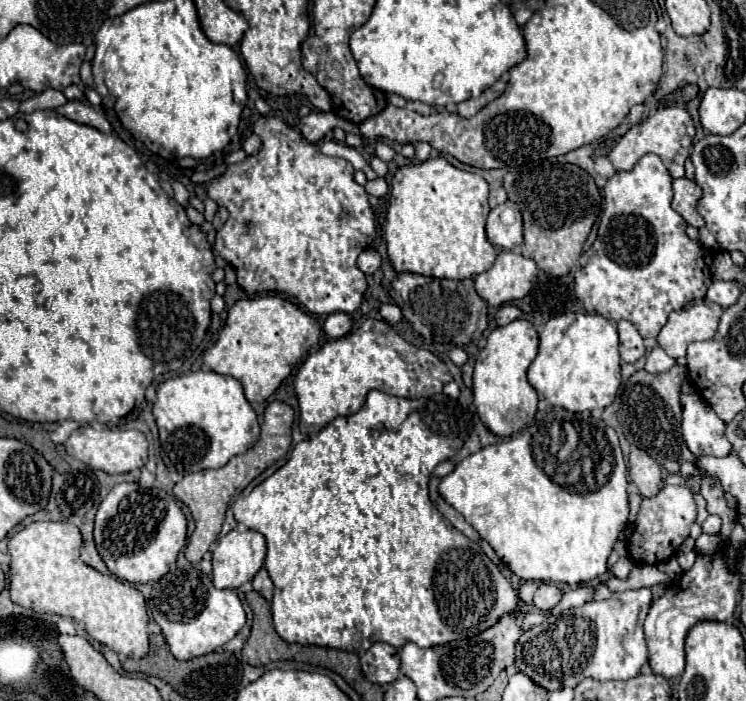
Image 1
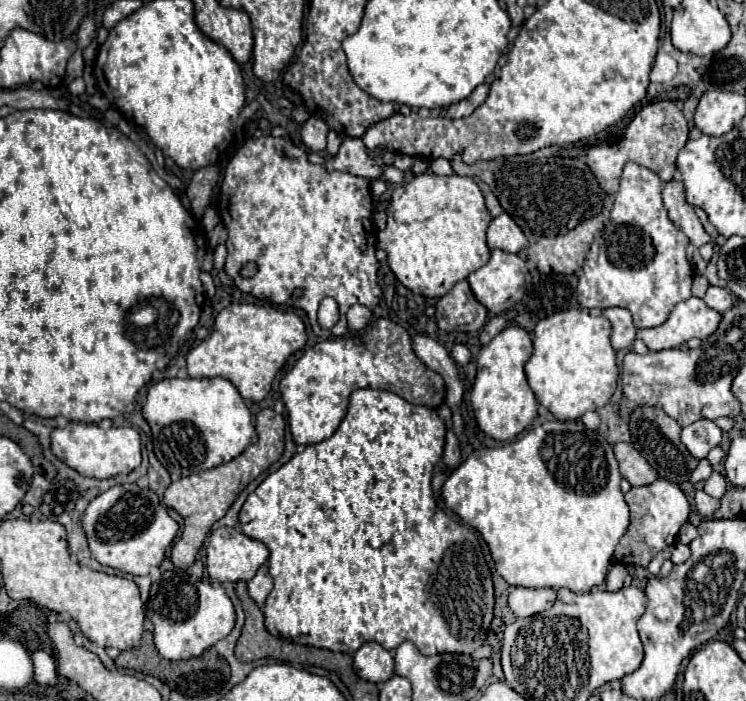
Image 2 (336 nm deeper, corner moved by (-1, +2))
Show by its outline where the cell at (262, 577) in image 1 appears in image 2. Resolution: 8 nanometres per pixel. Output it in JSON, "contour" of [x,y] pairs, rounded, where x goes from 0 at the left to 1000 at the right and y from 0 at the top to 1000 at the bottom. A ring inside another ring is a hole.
{"contour":[[[353,806],[353,809],[347,809],[347,815],[342,817],[342,823],[334,829],[334,852],[336,852],[347,866],[353,866],[358,849],[363,846],[363,840],[366,840],[366,826],[363,826],[363,820],[361,820],[358,806]]]}

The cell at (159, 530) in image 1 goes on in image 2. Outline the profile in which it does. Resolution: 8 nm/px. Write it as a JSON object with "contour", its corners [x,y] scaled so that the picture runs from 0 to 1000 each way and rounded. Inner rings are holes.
{"contour":[[[181,689],[143,698],[119,718],[111,735],[111,757],[125,795],[135,806],[176,820],[197,820],[202,809],[210,809],[229,780],[237,755],[237,743],[224,732],[213,709],[202,698],[189,698]]]}

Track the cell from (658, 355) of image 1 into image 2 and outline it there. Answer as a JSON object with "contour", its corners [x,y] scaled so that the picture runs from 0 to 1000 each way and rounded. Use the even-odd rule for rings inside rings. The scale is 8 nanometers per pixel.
{"contour":[[[950,598],[932,601],[932,603],[921,606],[921,609],[913,615],[913,632],[924,641],[924,646],[926,646],[932,655],[948,652],[948,646],[950,646],[956,638],[961,638],[966,629],[969,629],[966,612],[964,612],[956,601],[950,601]]]}

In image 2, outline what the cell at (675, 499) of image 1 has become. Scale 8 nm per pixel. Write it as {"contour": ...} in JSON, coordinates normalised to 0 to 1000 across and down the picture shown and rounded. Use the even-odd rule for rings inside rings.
{"contour":[[[881,683],[873,692],[862,695],[846,695],[838,703],[838,715],[846,726],[846,749],[832,766],[827,783],[824,783],[824,800],[835,806],[859,806],[867,809],[870,800],[897,775],[905,772],[913,749],[924,740],[924,715],[916,706],[916,700],[891,683]]]}

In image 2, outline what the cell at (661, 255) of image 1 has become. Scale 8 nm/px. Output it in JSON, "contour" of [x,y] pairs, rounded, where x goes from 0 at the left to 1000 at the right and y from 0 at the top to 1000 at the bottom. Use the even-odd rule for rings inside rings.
{"contour":[[[840,233],[832,250],[832,267],[824,275],[824,292],[819,298],[816,321],[808,324],[806,335],[798,341],[800,367],[798,372],[790,369],[790,378],[782,378],[782,392],[776,395],[773,409],[773,429],[784,441],[814,441],[814,438],[838,438],[849,449],[849,461],[854,469],[862,466],[883,466],[894,458],[899,441],[926,424],[926,398],[929,384],[921,369],[921,335],[910,330],[899,312],[894,310],[894,301],[886,287],[889,261],[886,255],[870,244],[867,238],[859,238],[854,233]]]}

